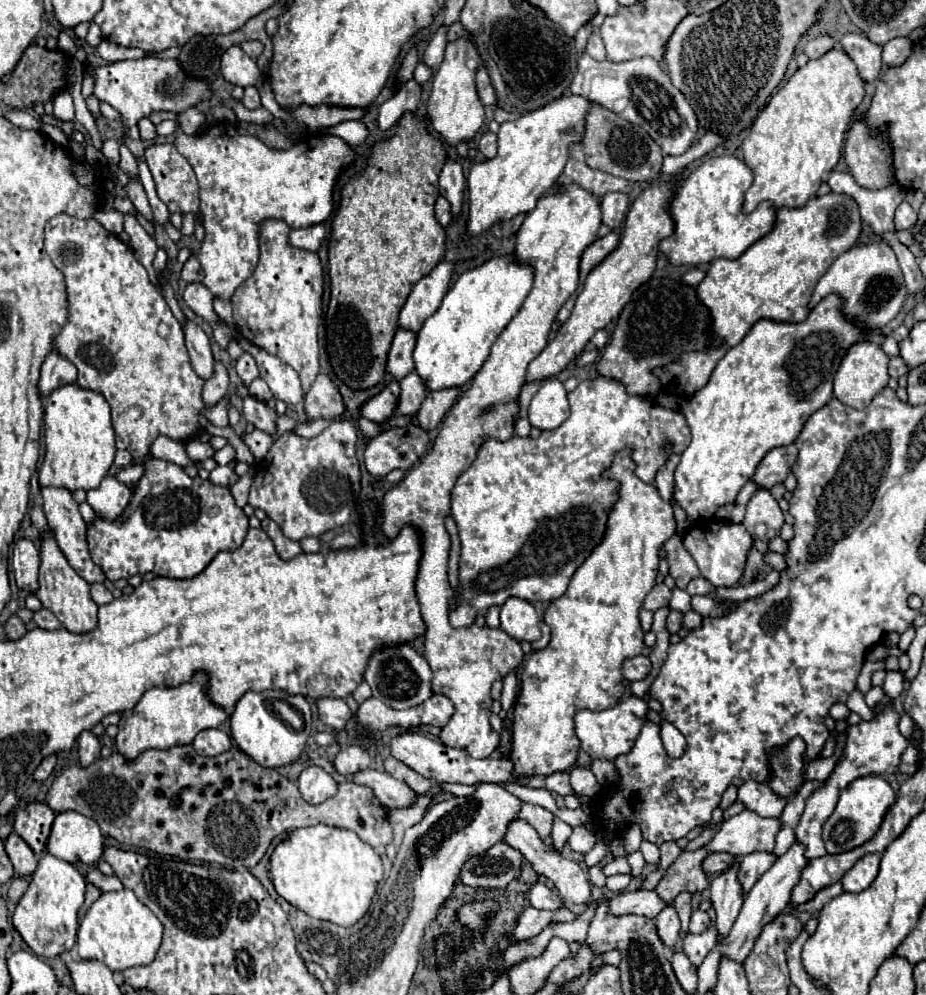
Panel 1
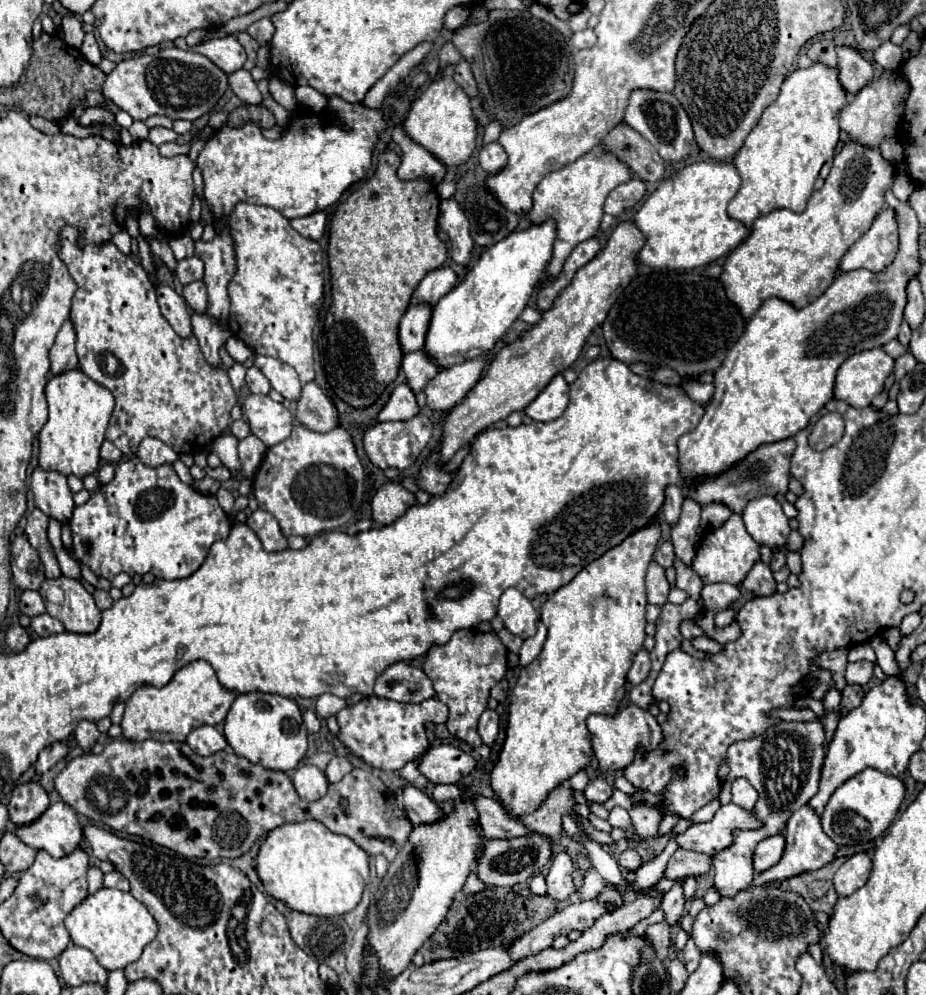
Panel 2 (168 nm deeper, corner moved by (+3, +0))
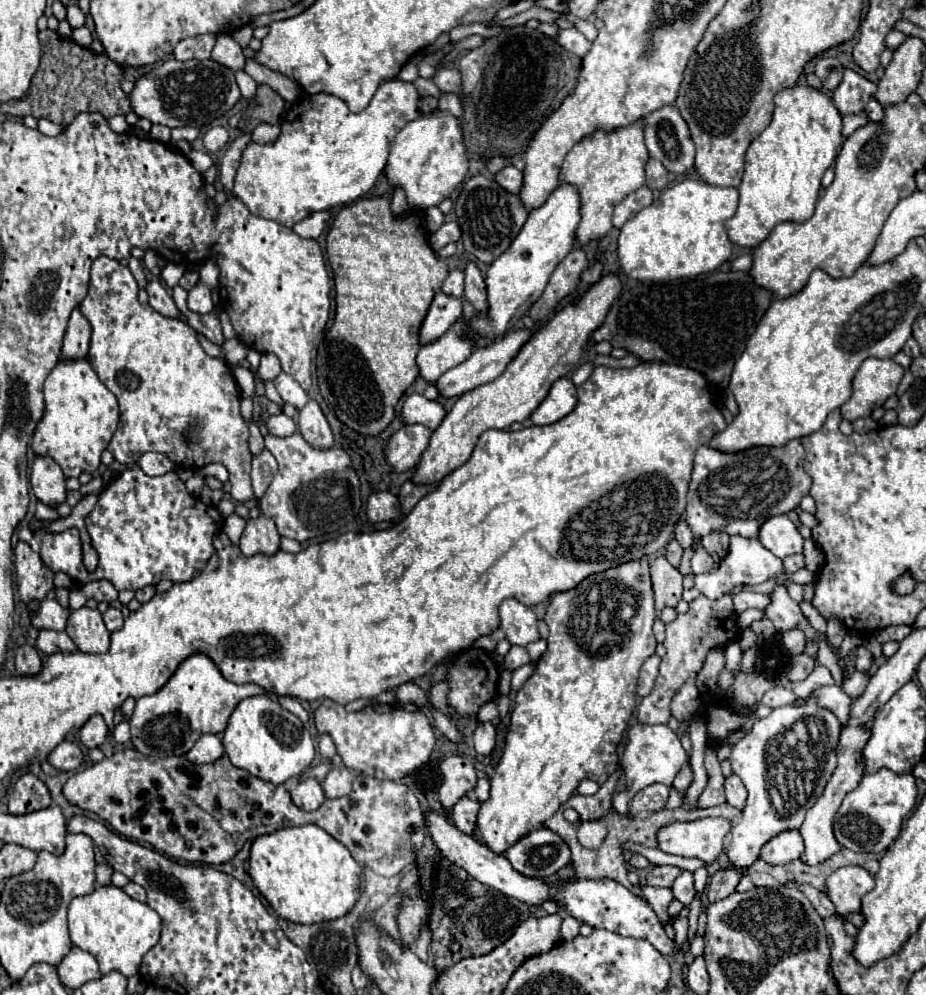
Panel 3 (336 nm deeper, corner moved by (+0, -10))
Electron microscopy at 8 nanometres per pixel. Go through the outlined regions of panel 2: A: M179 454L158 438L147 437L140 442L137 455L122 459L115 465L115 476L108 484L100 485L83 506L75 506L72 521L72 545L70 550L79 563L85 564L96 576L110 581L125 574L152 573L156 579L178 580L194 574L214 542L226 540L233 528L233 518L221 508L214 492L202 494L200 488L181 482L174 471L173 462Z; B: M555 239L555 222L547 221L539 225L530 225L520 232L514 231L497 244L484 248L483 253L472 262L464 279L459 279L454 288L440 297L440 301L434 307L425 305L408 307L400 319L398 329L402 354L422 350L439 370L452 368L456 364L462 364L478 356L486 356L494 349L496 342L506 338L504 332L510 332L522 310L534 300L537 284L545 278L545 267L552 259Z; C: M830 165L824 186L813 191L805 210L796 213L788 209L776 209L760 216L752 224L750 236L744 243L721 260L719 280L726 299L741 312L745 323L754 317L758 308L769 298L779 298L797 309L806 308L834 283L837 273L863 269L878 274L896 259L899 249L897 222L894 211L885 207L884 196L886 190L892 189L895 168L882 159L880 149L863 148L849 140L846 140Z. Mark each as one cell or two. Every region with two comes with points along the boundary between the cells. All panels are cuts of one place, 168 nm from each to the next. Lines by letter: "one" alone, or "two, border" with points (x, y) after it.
A: two, border (136, 457), (139, 457), (146, 464), (153, 466), (162, 463), (171, 464)
B: two, border (432, 307), (427, 328), (421, 349)
C: two, border (884, 206), (875, 216), (869, 227), (841, 256), (837, 265), (837, 272)

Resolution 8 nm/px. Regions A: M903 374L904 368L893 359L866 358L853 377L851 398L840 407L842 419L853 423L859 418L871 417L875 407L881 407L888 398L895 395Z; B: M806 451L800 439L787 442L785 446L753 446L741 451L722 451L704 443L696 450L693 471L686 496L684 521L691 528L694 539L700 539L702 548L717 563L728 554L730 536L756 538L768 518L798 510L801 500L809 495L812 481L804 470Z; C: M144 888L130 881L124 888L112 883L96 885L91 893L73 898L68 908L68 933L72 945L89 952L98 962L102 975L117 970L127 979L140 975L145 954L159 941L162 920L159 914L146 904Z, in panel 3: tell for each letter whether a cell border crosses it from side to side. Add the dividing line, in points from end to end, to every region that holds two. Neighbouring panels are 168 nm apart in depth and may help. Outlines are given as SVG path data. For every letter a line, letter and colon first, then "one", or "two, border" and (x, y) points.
A: one
B: two, border (729, 536), (723, 531), (714, 530), (700, 539)
C: two, border (122, 888), (128, 895), (145, 903)

